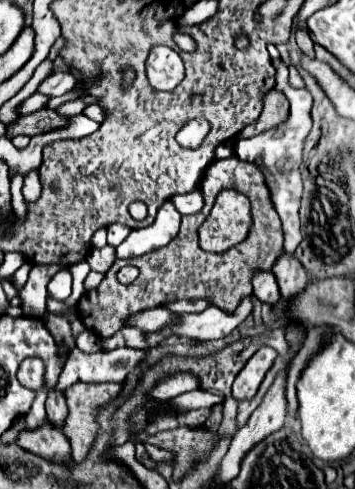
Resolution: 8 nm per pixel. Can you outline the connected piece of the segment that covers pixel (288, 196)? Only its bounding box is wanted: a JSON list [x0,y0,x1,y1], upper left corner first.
[236,85,312,253]

